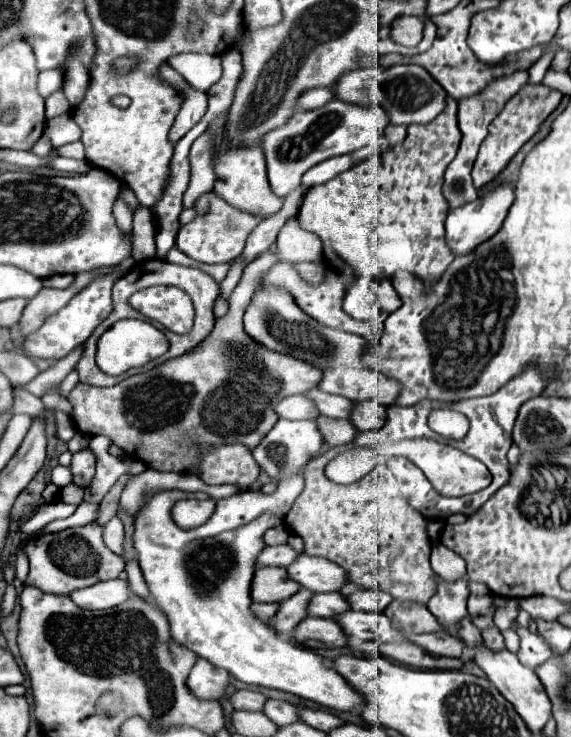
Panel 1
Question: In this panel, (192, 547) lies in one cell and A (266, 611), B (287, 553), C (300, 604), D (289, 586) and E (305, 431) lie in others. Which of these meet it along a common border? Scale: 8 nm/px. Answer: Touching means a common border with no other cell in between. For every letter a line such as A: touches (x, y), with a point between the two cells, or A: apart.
A: touches (255, 615)
B: touches (258, 555)
C: touches (275, 631)
D: touches (250, 585)
E: touches (290, 476)

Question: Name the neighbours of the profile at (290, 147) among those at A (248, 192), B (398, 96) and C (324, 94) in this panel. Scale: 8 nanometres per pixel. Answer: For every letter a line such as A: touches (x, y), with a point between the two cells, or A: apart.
A: touches (267, 174)
B: touches (364, 107)
C: touches (315, 107)

